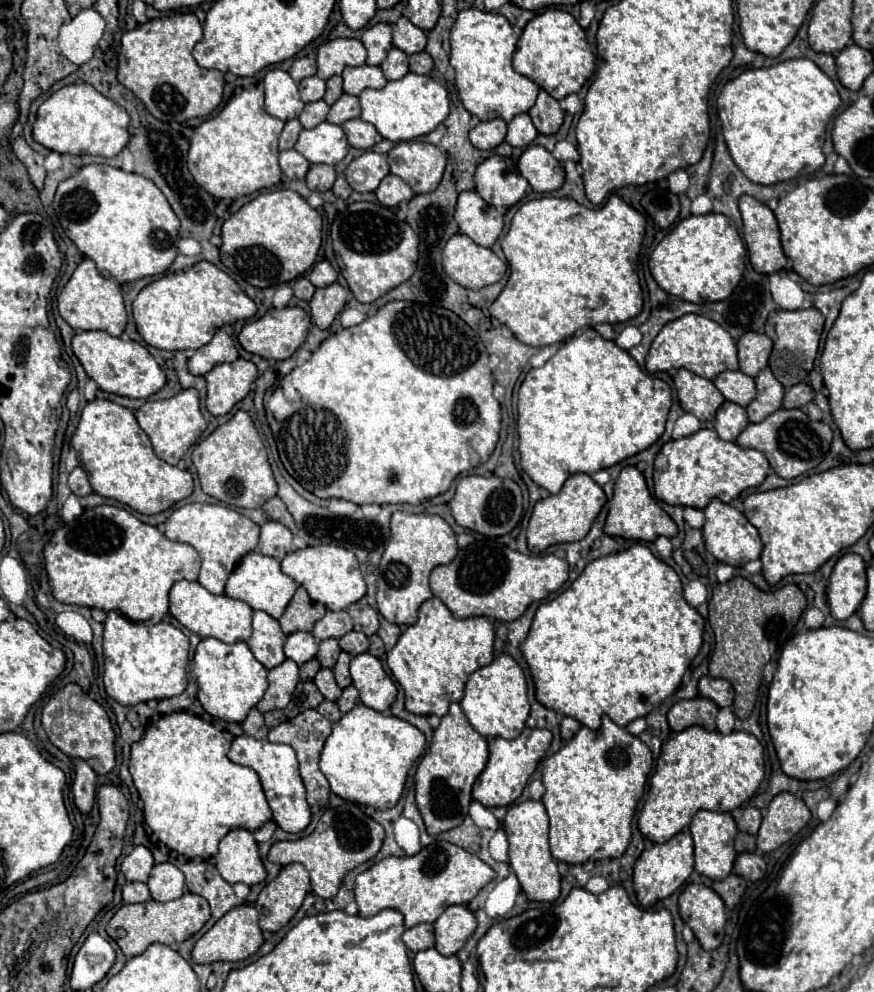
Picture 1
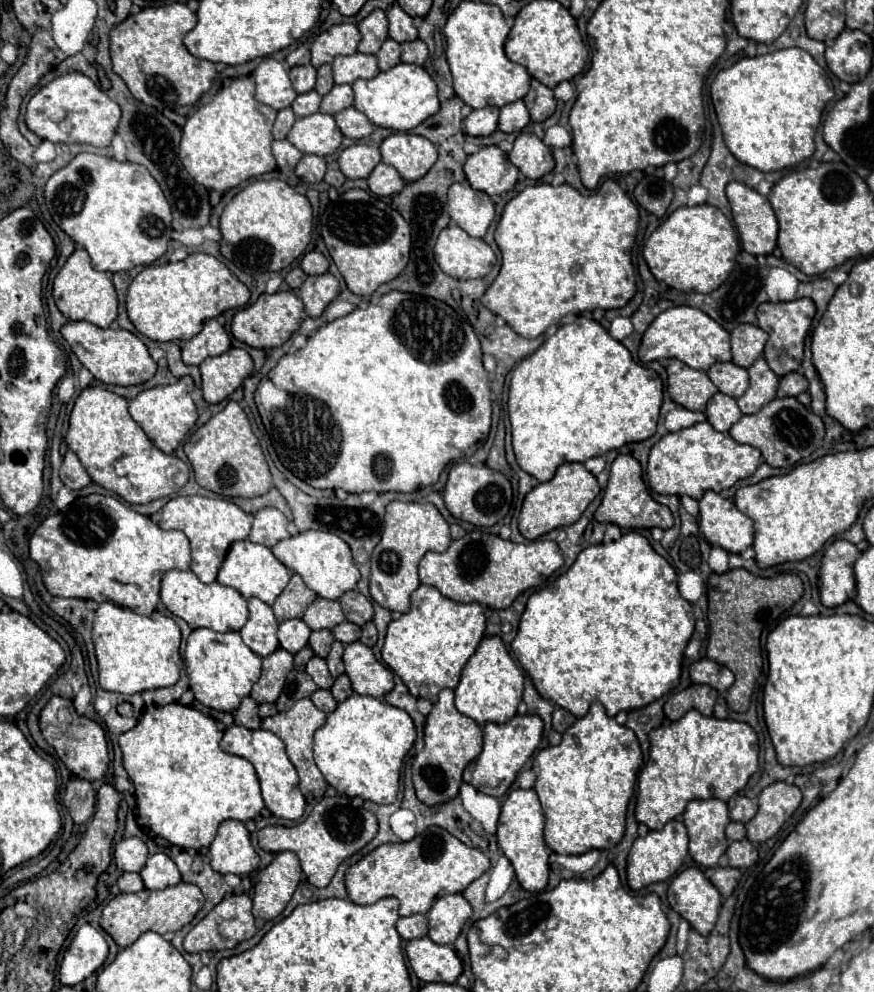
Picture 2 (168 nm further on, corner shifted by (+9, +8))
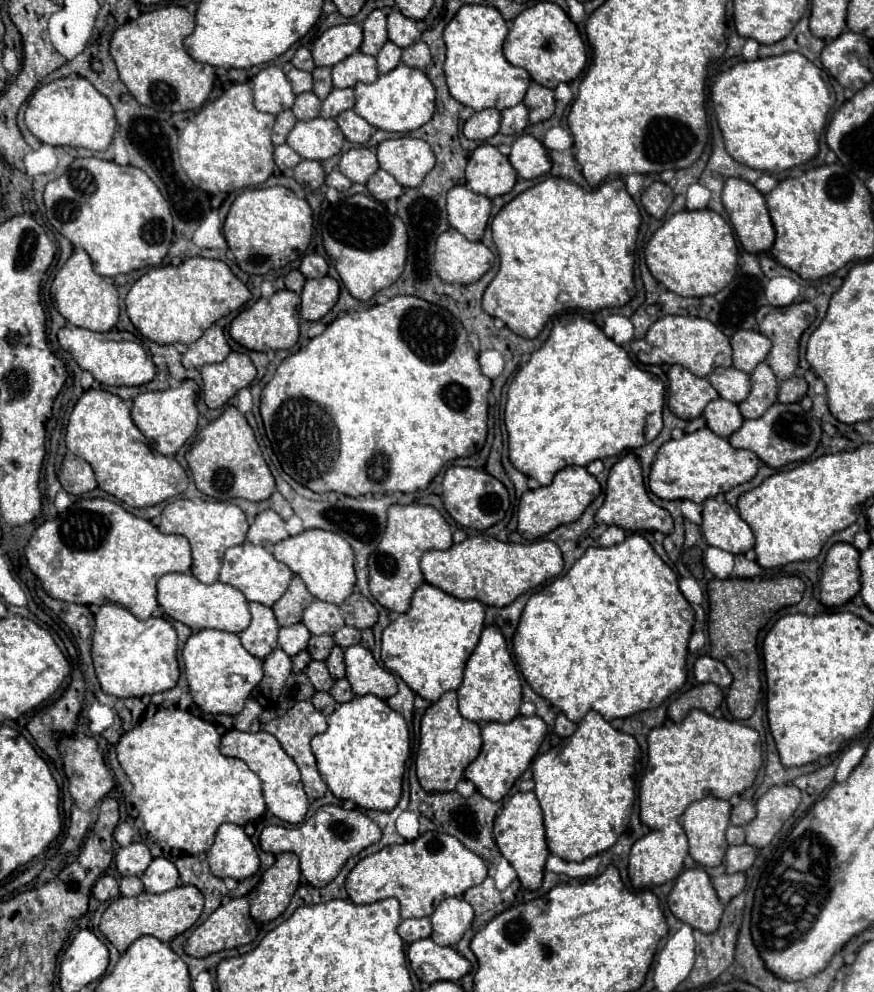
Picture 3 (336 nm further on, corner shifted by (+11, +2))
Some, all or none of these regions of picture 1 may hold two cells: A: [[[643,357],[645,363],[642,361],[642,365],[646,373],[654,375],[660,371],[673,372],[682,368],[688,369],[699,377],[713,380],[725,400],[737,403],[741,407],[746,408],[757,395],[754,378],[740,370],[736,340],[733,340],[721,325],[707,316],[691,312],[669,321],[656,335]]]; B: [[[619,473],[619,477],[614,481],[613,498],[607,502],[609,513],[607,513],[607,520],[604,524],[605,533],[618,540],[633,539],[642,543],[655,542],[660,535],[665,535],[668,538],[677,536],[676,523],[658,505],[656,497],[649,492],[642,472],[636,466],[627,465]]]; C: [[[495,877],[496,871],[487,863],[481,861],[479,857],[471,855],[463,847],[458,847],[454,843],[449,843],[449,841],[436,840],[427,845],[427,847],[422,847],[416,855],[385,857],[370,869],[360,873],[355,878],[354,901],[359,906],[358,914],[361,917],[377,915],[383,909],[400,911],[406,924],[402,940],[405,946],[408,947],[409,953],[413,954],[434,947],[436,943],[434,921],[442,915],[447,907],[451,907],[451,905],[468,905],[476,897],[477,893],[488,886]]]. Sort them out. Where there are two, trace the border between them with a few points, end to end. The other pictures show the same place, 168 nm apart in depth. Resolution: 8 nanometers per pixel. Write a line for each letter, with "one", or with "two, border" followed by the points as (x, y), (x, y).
A: two, border (739, 370), (723, 370), (711, 379)
B: one
C: two, border (433, 924), (431, 922), (420, 922), (406, 928)

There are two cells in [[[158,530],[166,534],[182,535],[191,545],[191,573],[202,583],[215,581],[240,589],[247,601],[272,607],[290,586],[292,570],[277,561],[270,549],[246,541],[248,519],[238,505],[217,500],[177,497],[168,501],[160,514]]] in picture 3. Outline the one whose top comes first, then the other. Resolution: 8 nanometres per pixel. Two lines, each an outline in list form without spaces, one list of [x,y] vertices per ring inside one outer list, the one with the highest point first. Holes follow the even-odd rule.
[[[177,497],[168,501],[160,514],[158,530],[166,534],[182,535],[191,545],[191,573],[202,583],[219,581],[222,560],[228,548],[245,543],[248,534],[248,519],[238,505],[217,500],[199,500]]]
[[[245,541],[242,545],[230,547],[224,554],[219,581],[240,589],[247,601],[272,607],[290,586],[292,570],[285,563],[277,561],[270,549]]]

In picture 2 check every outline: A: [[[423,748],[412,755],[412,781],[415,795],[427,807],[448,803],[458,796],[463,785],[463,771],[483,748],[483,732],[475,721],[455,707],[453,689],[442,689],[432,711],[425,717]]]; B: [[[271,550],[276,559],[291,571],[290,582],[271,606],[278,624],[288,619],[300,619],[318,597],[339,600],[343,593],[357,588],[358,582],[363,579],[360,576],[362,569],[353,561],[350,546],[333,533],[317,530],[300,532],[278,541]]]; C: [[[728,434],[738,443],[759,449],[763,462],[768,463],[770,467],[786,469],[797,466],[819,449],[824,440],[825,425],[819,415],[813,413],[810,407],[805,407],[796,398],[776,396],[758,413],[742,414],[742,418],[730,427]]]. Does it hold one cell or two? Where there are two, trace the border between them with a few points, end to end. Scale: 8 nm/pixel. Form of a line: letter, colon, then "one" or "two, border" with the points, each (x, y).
A: one
B: two, border (291, 574), (296, 573), (318, 596)
C: one

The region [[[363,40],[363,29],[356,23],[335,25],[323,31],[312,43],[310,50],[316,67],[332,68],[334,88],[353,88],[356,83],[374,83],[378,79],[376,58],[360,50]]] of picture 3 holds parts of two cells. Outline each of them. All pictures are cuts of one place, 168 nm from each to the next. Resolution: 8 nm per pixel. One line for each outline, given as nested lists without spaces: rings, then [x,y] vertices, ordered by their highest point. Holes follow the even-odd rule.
[[[356,23],[335,25],[323,31],[310,50],[316,67],[332,67],[359,51],[363,29]]]
[[[356,51],[332,67],[334,88],[353,88],[356,83],[374,83],[378,79],[376,58]]]

